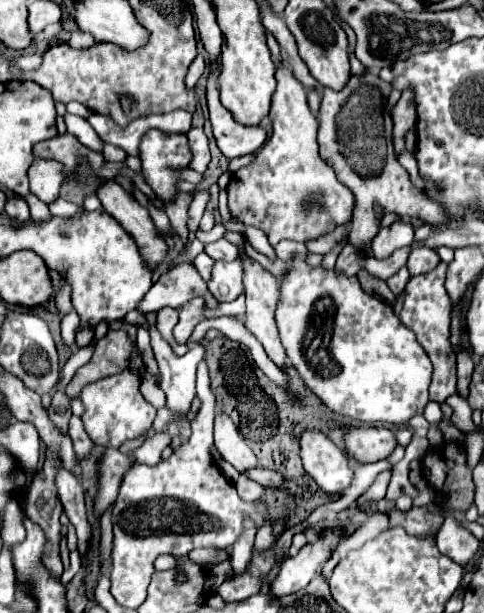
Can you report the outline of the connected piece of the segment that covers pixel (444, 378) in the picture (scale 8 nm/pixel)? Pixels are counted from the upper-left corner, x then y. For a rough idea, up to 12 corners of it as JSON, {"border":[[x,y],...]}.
{"border":[[448,265],[414,275],[400,321],[434,371],[430,401],[456,393]]}

